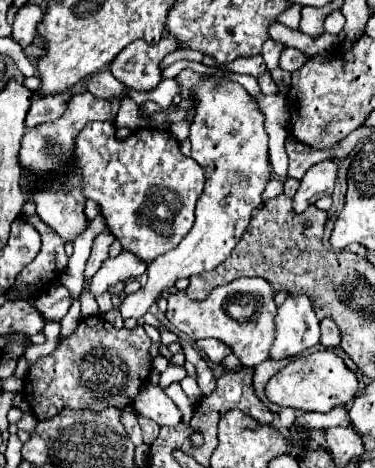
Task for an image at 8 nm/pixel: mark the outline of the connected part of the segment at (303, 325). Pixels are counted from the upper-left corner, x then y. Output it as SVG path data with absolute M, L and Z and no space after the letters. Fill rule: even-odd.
M289 296L275 316L275 340L269 358L297 356L319 344L319 320L307 296Z

